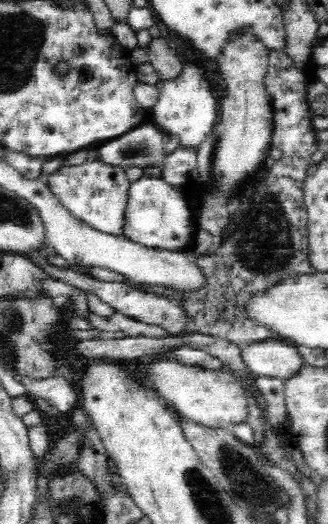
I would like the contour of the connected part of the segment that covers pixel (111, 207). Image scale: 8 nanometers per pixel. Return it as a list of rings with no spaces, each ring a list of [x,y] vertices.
[[[92,157],[77,166],[60,167],[47,180],[54,196],[72,216],[100,232],[116,236],[124,234],[125,205],[128,202],[130,184],[126,171]]]

